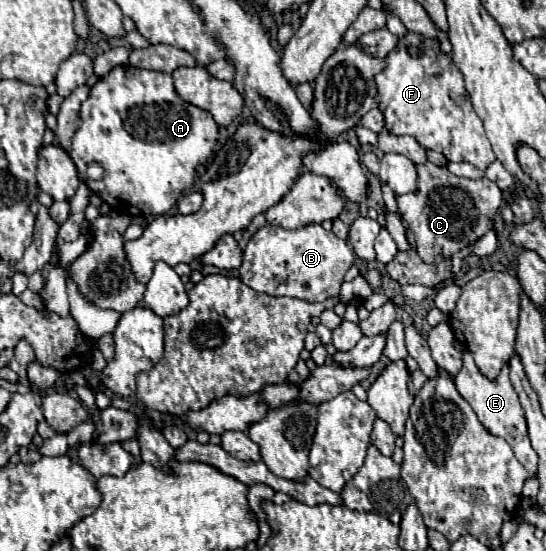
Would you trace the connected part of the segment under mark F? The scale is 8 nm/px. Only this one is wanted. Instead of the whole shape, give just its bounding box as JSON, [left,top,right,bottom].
[375,33,495,169]

